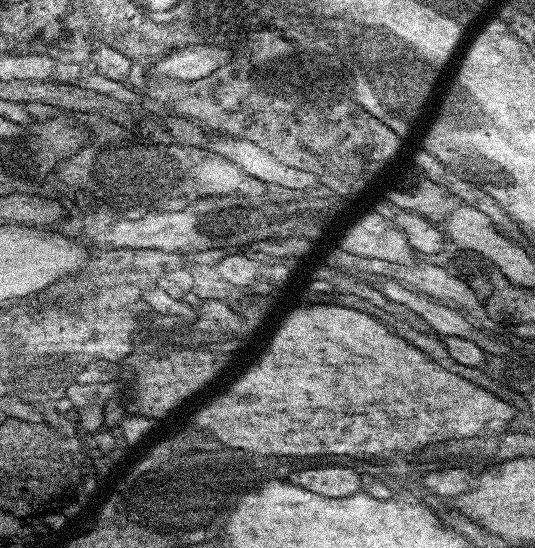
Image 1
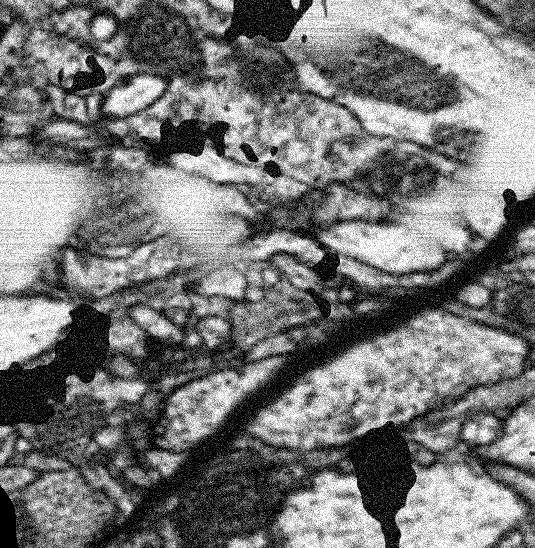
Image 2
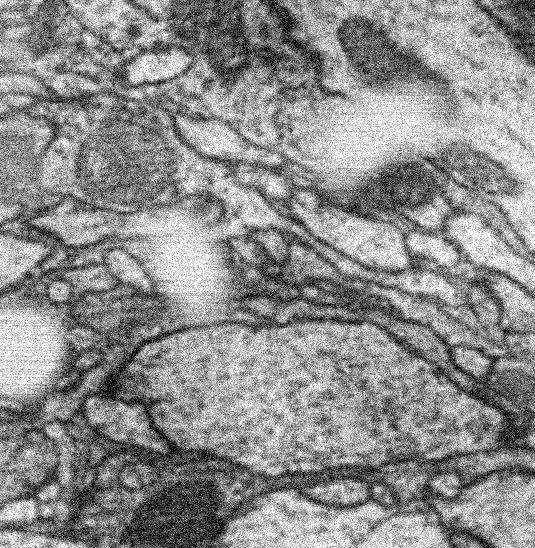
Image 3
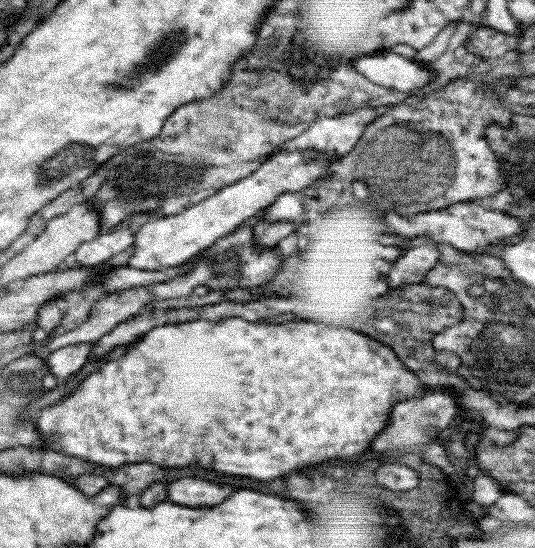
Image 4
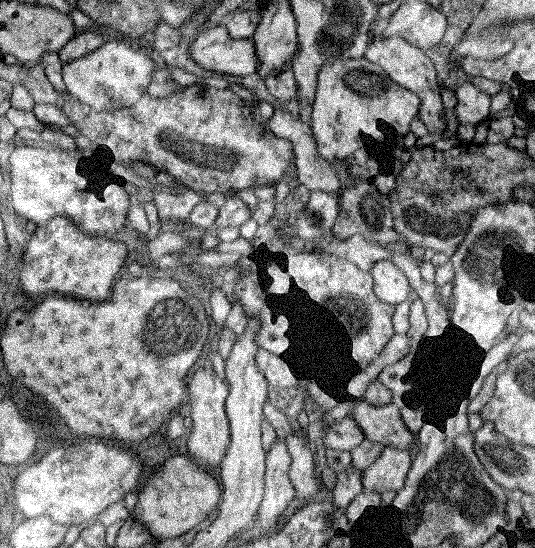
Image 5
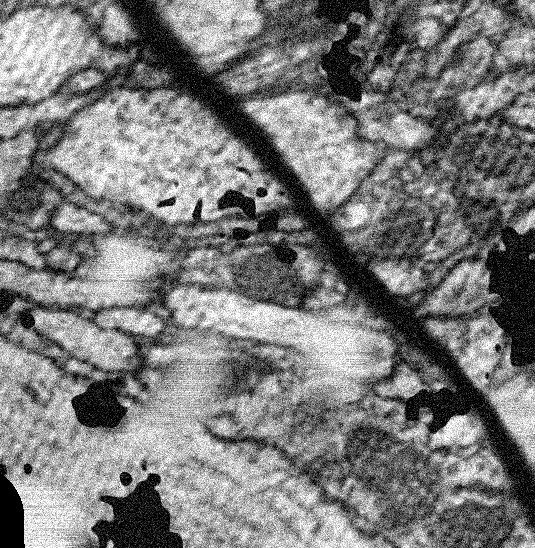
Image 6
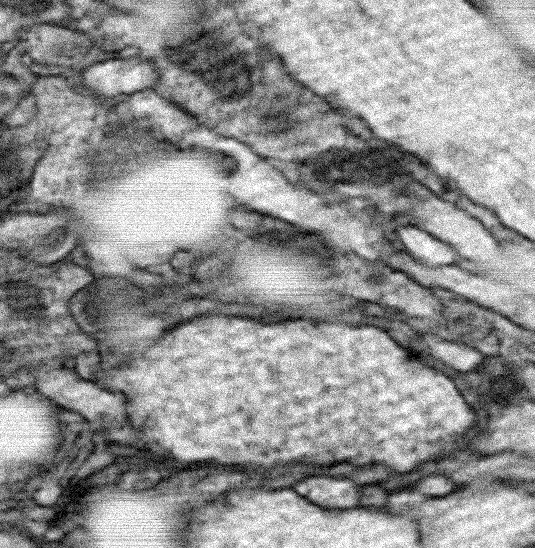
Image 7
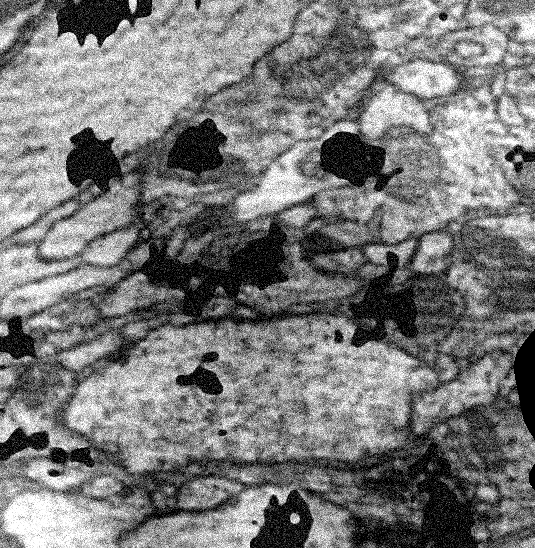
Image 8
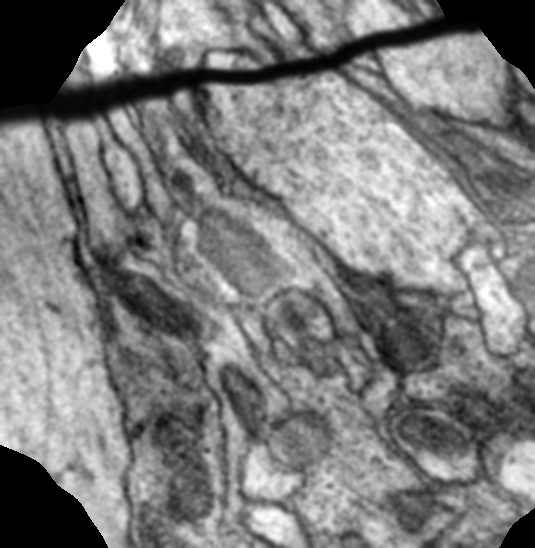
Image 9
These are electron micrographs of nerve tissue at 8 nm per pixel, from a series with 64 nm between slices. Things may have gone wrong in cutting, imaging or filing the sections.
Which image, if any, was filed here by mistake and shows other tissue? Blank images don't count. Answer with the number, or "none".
5

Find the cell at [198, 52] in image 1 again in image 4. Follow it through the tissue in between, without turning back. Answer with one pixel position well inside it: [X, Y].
[394, 72]

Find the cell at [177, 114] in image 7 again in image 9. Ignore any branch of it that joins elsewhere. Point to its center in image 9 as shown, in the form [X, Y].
[266, 480]

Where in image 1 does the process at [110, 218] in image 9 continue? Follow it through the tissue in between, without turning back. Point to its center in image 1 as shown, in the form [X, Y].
[472, 229]

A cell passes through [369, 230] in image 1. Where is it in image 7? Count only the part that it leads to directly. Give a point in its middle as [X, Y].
[220, 163]

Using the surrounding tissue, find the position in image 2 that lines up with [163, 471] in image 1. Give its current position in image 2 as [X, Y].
[210, 477]

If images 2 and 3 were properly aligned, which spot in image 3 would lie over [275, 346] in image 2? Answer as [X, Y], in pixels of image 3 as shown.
[242, 316]

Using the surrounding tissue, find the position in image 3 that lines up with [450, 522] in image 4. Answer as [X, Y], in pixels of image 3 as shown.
[84, 522]

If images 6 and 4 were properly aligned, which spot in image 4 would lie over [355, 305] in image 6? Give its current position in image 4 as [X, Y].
[312, 211]

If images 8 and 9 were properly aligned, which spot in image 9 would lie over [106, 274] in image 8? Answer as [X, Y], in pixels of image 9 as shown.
[136, 144]

